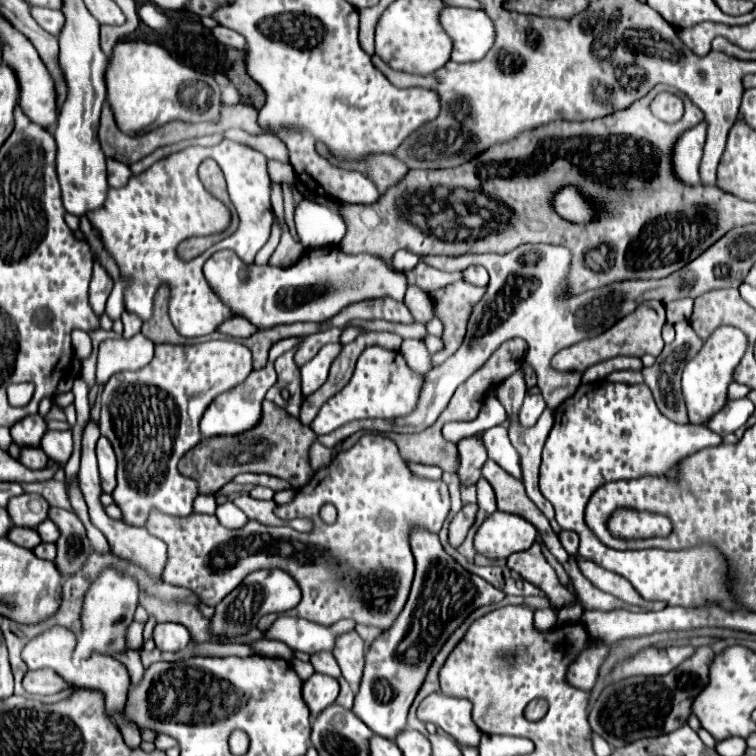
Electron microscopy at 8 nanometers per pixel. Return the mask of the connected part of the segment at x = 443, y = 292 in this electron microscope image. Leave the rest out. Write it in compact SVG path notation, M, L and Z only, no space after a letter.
M457 281L440 290L430 292L434 316L444 326L444 332L442 332L444 347L441 351L432 354L432 364L436 366L434 368L438 368L462 344L472 308L486 294L487 287L487 285L479 287Z

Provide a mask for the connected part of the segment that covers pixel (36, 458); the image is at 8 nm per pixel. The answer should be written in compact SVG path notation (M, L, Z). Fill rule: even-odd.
M22 446L20 448L20 458L18 458L26 468L32 468L32 470L38 470L38 468L46 468L46 462L48 462L48 456L44 454L42 448L38 446Z

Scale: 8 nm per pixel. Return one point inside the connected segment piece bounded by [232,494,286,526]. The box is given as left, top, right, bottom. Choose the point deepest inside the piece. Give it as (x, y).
(263, 510)

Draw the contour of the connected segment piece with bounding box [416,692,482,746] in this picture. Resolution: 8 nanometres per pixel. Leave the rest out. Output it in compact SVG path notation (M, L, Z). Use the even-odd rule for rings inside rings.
M436 692L420 702L416 716L422 722L436 724L446 734L454 736L462 746L478 746L482 732L472 722L470 712L472 706L468 700L450 698Z

